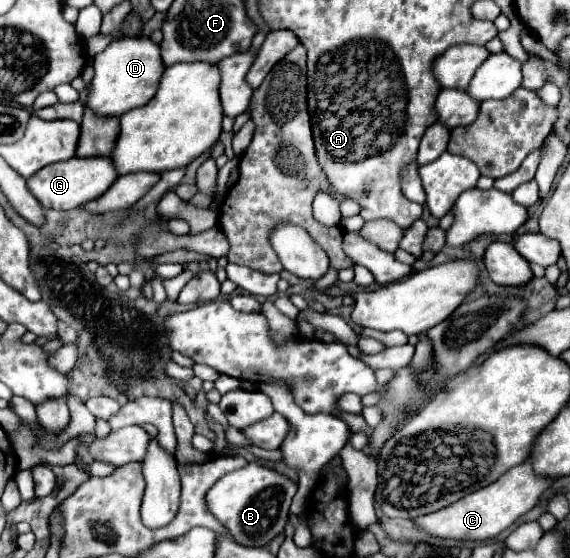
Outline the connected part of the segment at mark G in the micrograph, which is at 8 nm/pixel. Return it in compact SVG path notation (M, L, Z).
M72 157L62 163L52 163L44 169L40 169L36 175L26 179L28 189L32 195L48 209L76 209L82 207L98 197L102 197L104 191L112 187L112 183L118 179L116 167L112 165L112 157Z

